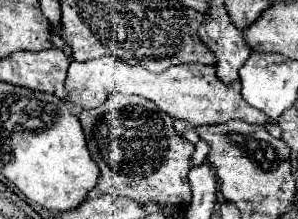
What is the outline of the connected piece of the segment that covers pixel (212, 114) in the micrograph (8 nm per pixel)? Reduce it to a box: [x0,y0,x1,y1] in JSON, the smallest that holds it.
[64,55,270,127]

